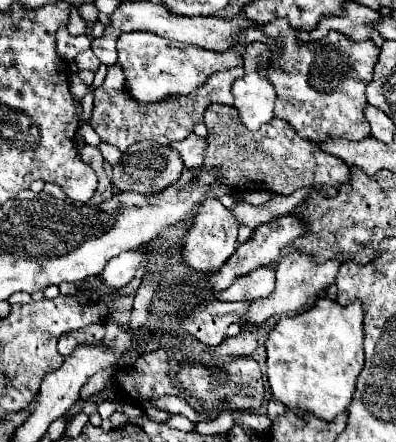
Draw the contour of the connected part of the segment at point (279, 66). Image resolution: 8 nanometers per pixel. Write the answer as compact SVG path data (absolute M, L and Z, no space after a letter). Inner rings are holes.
M275 19L267 25L263 25L263 31L271 35L273 39L281 39L279 47L283 47L283 55L279 59L271 61L269 67L269 79L277 91L277 103L275 103L275 117L287 121L295 133L303 139L315 141L315 139L327 139L327 137L341 137L349 141L361 141L369 137L367 119L363 119L363 107L367 105L365 99L365 87L371 81L375 59L379 57L379 47L373 45L373 41L349 41L345 35L339 35L337 31L331 31L327 39L321 39L319 43L307 43L299 45L295 37L295 29L289 27L285 19Z

